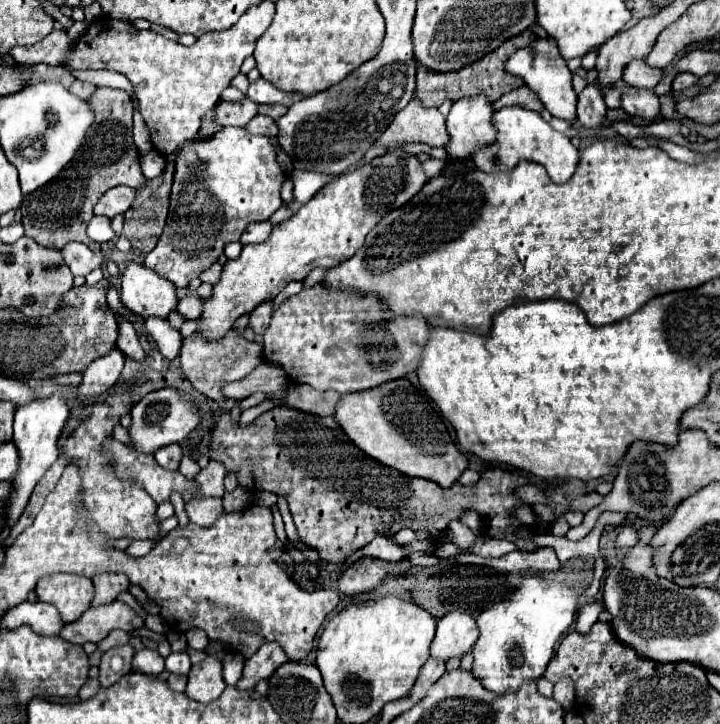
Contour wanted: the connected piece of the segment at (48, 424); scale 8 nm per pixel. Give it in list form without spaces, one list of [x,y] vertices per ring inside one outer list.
[[[52,395],[48,399],[36,399],[28,405],[22,405],[16,409],[14,415],[14,435],[12,441],[18,449],[18,459],[20,459],[20,467],[18,473],[10,479],[12,483],[12,495],[8,497],[6,505],[4,505],[4,521],[6,527],[12,527],[18,517],[22,515],[34,485],[40,481],[40,477],[46,473],[46,469],[56,461],[56,457],[60,455],[58,451],[58,439],[60,439],[60,429],[64,427],[66,419],[68,419],[70,411],[66,405],[66,399],[62,395]]]

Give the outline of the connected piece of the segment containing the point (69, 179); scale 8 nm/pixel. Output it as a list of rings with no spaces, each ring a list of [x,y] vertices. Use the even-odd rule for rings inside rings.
[[[98,87],[88,99],[90,109],[94,111],[94,123],[88,127],[84,143],[80,145],[76,157],[46,185],[22,199],[22,225],[26,235],[36,239],[44,247],[62,249],[66,243],[78,241],[86,243],[94,251],[101,251],[101,245],[88,239],[86,225],[92,219],[92,207],[98,199],[112,187],[130,185],[142,189],[146,179],[140,171],[140,155],[132,139],[132,113],[134,107],[128,99],[128,93],[122,89]]]

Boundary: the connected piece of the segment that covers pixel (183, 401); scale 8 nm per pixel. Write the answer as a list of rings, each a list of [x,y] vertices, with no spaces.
[[[174,387],[158,389],[158,391],[144,395],[132,407],[130,415],[132,415],[132,427],[128,429],[128,433],[134,441],[134,447],[130,447],[130,449],[140,451],[140,453],[156,453],[164,445],[182,443],[190,435],[190,431],[194,431],[202,421],[200,409],[194,403],[194,399],[184,395],[180,389],[174,389]]]

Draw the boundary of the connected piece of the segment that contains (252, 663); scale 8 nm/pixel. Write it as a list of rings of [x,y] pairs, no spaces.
[[[276,643],[262,645],[244,665],[242,679],[236,683],[236,689],[254,689],[258,681],[268,679],[282,663],[286,661],[286,653]]]

